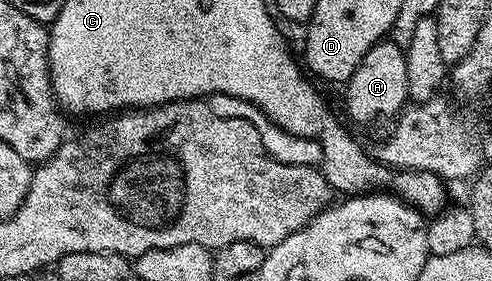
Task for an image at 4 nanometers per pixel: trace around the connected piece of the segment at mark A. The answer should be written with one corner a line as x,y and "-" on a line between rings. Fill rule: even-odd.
393,40
377,43
361,60
353,76
347,79
347,114
355,122
375,122
378,118
394,119
408,105
407,85
407,55
404,47
398,46

